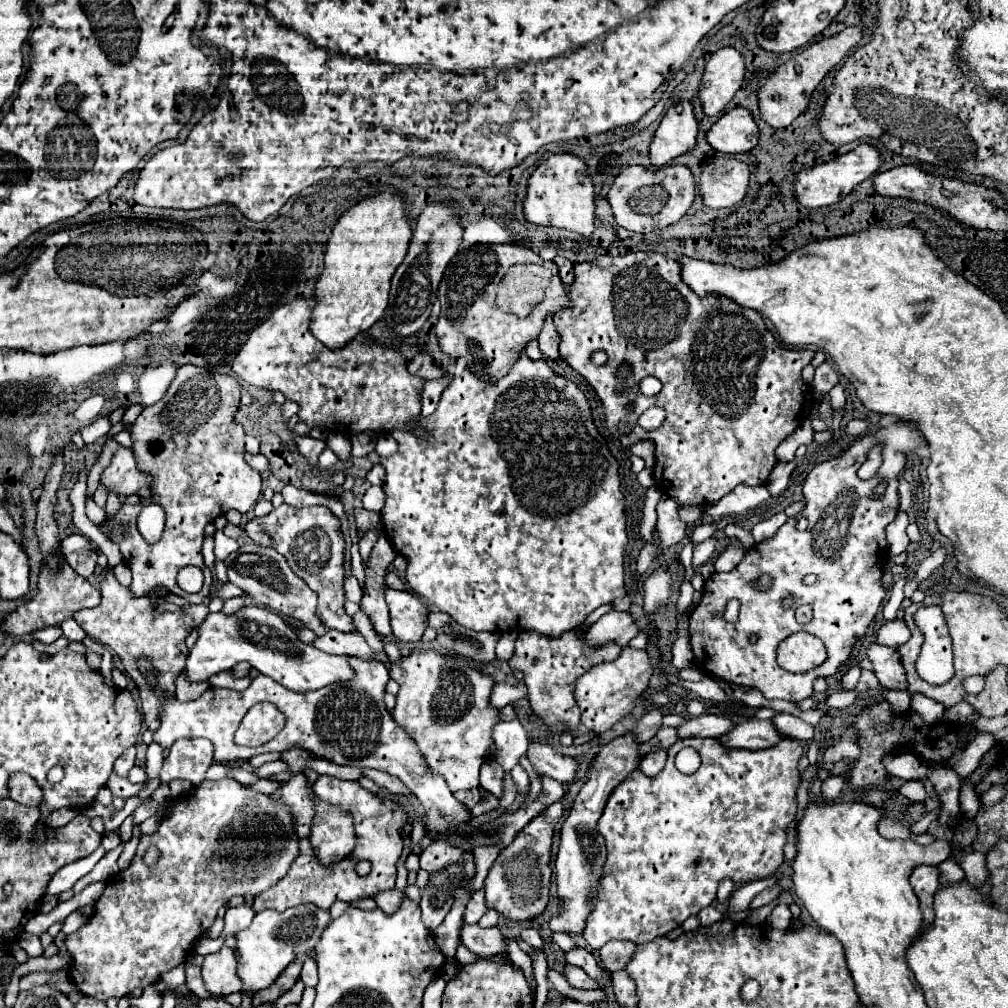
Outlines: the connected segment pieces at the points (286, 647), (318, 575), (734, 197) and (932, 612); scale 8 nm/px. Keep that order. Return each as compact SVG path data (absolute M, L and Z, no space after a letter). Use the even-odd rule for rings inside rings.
M256 605L242 607L232 615L226 615L222 611L208 613L204 623L198 627L198 641L188 655L186 677L190 681L208 681L214 673L232 669L240 661L250 663L258 673L268 675L298 693L316 691L324 685L352 679L348 657L328 655L314 649L312 645L302 643L296 637L294 629L288 627L278 613Z
M286 503L280 507L272 509L264 517L254 517L252 521L246 523L244 531L252 541L264 547L276 549L280 555L286 557L288 565L292 571L308 583L308 587L318 595L318 615L322 623L328 629L336 629L342 633L354 633L354 621L352 617L344 611L344 537L340 531L340 519L322 505L316 507L302 507L294 509Z
M736 159L710 161L698 181L698 191L706 207L724 209L742 201L750 181L750 169Z
M928 605L928 607L920 607L914 619L926 637L922 645L922 653L916 661L916 671L920 679L924 679L926 683L944 685L954 675L952 641L948 637L944 615L940 607Z

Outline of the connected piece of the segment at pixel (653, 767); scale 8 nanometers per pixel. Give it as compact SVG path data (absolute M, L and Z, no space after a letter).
M654 751L654 753L648 753L642 763L640 763L640 771L644 775L650 775L650 777L656 777L662 769L664 769L664 763L666 763L666 751Z

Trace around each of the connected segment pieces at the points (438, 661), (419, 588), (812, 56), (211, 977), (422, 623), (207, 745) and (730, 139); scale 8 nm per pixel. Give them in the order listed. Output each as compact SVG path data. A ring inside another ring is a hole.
M414 649L398 663L390 663L390 677L400 685L396 695L396 707L392 711L394 721L406 729L426 757L428 767L448 781L450 791L480 787L480 767L486 763L488 747L494 743L492 727L500 723L500 709L490 705L490 693L494 679L482 673L470 659L460 659L450 651L438 649Z
M522 353L522 357L512 365L510 373L506 377L502 377L498 381L498 385L486 385L484 381L478 381L478 377L470 371L464 371L460 377L452 379L450 385L444 389L442 399L438 403L438 409L430 415L430 417L422 417L416 419L416 425L420 425L422 429L428 431L428 437L420 437L414 433L414 423L408 423L408 427L400 429L400 431L392 431L390 435L396 439L398 443L398 451L394 455L388 457L380 457L380 465L386 469L386 481L384 481L384 493L386 493L386 505L382 507L382 527L384 527L384 535L392 541L392 545L400 551L400 555L404 555L408 559L408 569L406 569L406 581L410 585L410 589L414 593L418 593L420 597L424 597L430 605L438 607L442 613L448 613L456 623L460 623L462 627L468 627L472 631L492 631L492 633L502 633L502 631L538 631L544 633L548 637L560 637L566 631L572 631L576 625L580 625L594 609L598 609L600 605L612 603L616 597L624 597L626 589L624 589L624 547L628 543L628 535L626 535L626 521L624 521L624 495L620 491L620 479L618 479L618 463L612 457L612 453L606 447L606 441L602 439L602 435L598 433L598 429L592 423L592 415L590 415L590 405L584 397L584 393L568 379L556 375L546 361L532 361L526 357L526 353Z
M846 27L842 33L822 39L818 43L808 45L804 51L800 51L790 61L776 67L776 71L766 79L766 83L758 91L758 107L760 117L770 127L788 127L800 113L806 109L806 97L812 95L812 91L818 87L818 83L828 75L832 67L836 67L840 61L848 57L848 53L860 43L862 31L860 27Z
M224 945L220 951L206 955L202 963L202 979L212 995L230 995L240 991L242 983L236 975L236 955L232 949Z
M386 589L386 603L390 607L390 621L394 637L400 643L418 643L428 627L430 607L408 591Z
M178 739L164 759L160 781L188 779L194 785L202 783L206 769L212 765L212 743L208 739Z
M736 107L724 113L706 133L706 141L718 153L746 153L758 143L758 125L754 123L750 111Z

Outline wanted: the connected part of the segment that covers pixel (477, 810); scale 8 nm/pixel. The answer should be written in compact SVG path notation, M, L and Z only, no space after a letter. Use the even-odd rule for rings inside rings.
M492 795L492 801L490 799L482 799L482 801L478 801L476 805L474 805L474 809L472 809L472 815L474 817L478 817L478 815L484 815L484 813L490 813L490 811L494 811L496 807L498 807L498 797L494 797Z

